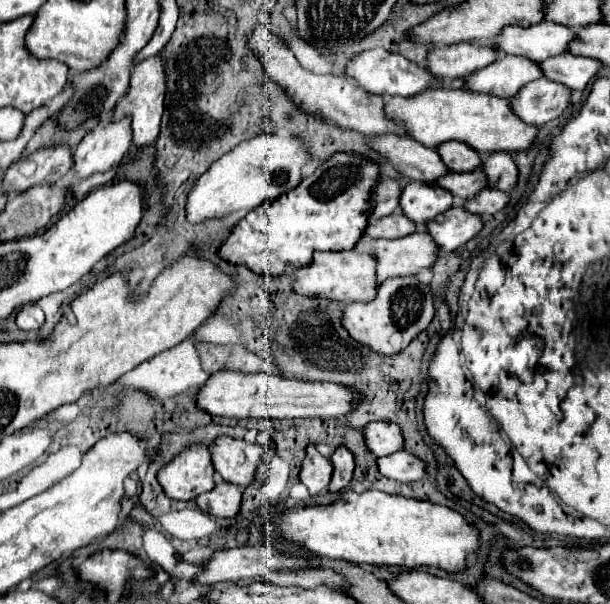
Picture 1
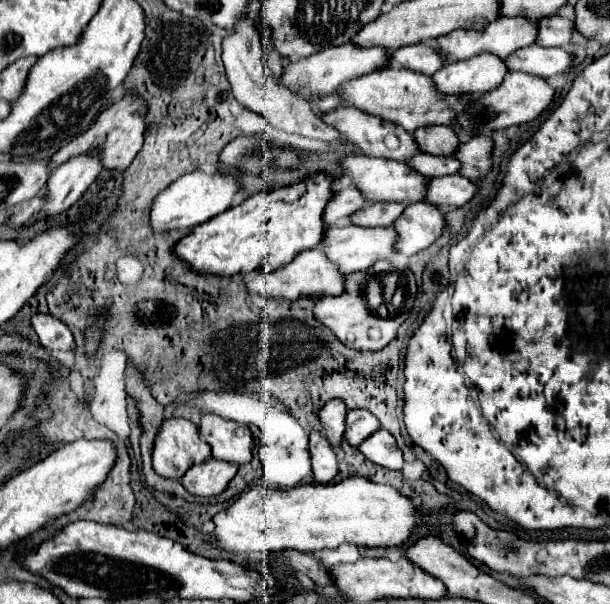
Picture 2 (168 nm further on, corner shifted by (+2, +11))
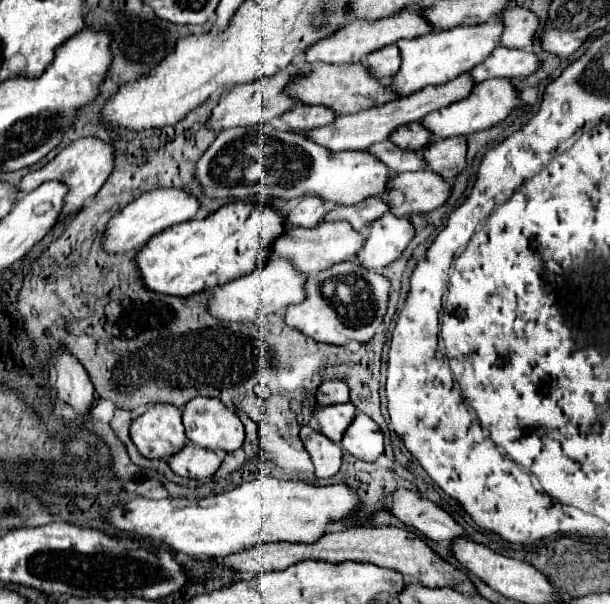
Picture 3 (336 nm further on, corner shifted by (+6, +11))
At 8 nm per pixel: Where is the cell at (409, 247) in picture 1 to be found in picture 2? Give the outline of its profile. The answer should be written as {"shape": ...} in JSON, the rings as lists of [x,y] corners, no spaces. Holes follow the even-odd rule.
{"shape":[[[330,225],[328,235],[322,243],[322,249],[324,249],[324,253],[328,253],[330,261],[336,261],[340,265],[340,271],[356,273],[356,271],[370,269],[380,259],[386,259],[386,261],[394,259],[398,253],[396,241],[398,241],[398,233],[394,227],[368,229],[368,227],[356,227],[356,225],[344,225],[344,227]]]}

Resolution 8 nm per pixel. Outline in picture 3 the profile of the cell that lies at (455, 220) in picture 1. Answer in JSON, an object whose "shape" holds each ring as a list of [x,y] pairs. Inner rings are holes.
{"shape":[[[384,213],[370,225],[370,235],[358,251],[358,263],[368,271],[380,271],[384,265],[396,261],[414,237],[414,227],[406,217]]]}

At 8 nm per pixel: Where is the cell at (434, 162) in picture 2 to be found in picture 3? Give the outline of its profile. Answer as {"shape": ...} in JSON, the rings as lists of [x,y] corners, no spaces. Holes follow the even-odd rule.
{"shape":[[[388,139],[372,145],[368,149],[368,153],[370,151],[374,153],[374,157],[380,157],[380,161],[384,161],[384,165],[392,171],[420,171],[420,169],[424,169],[424,161],[418,151],[400,149],[396,145],[392,145],[392,141],[388,141]]]}

